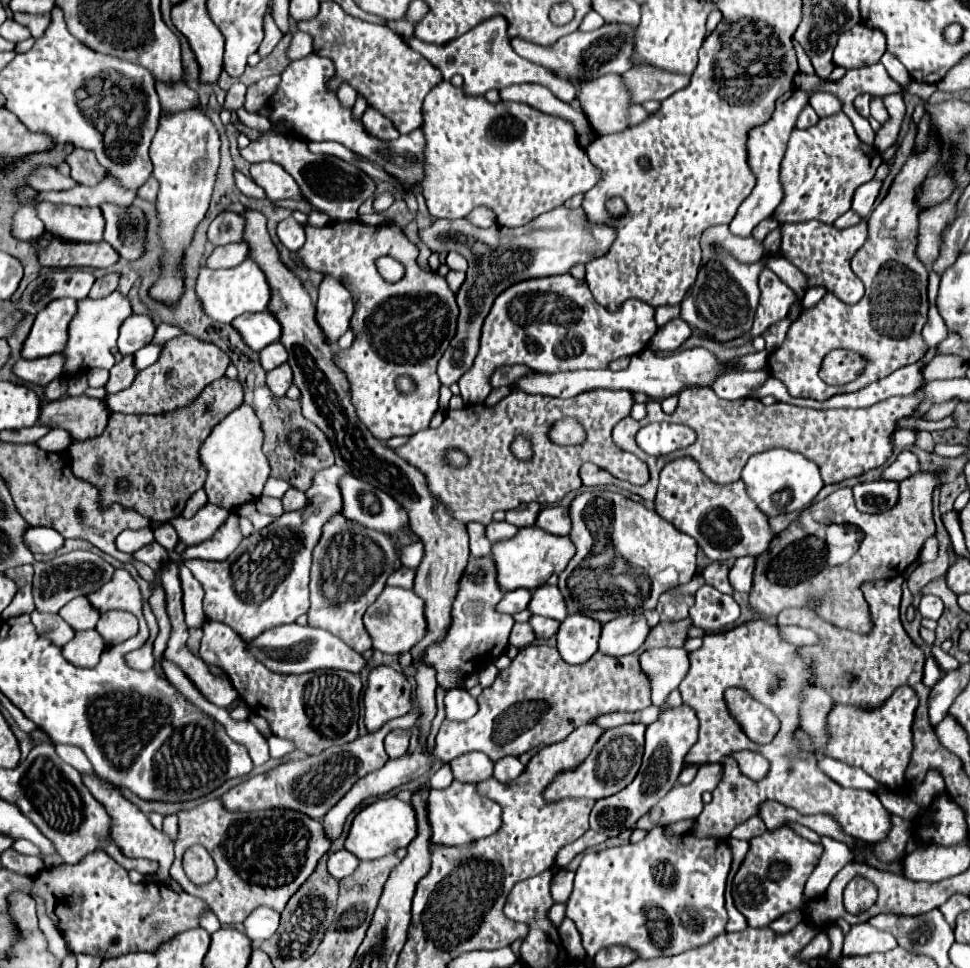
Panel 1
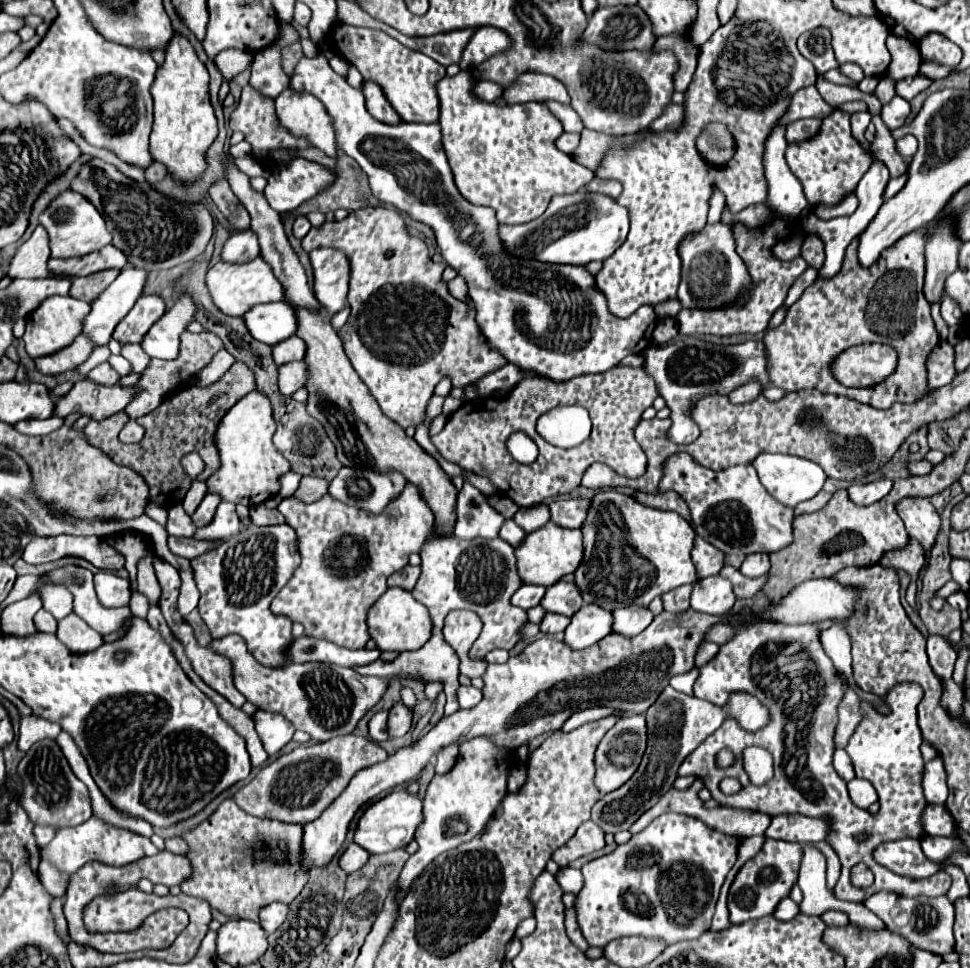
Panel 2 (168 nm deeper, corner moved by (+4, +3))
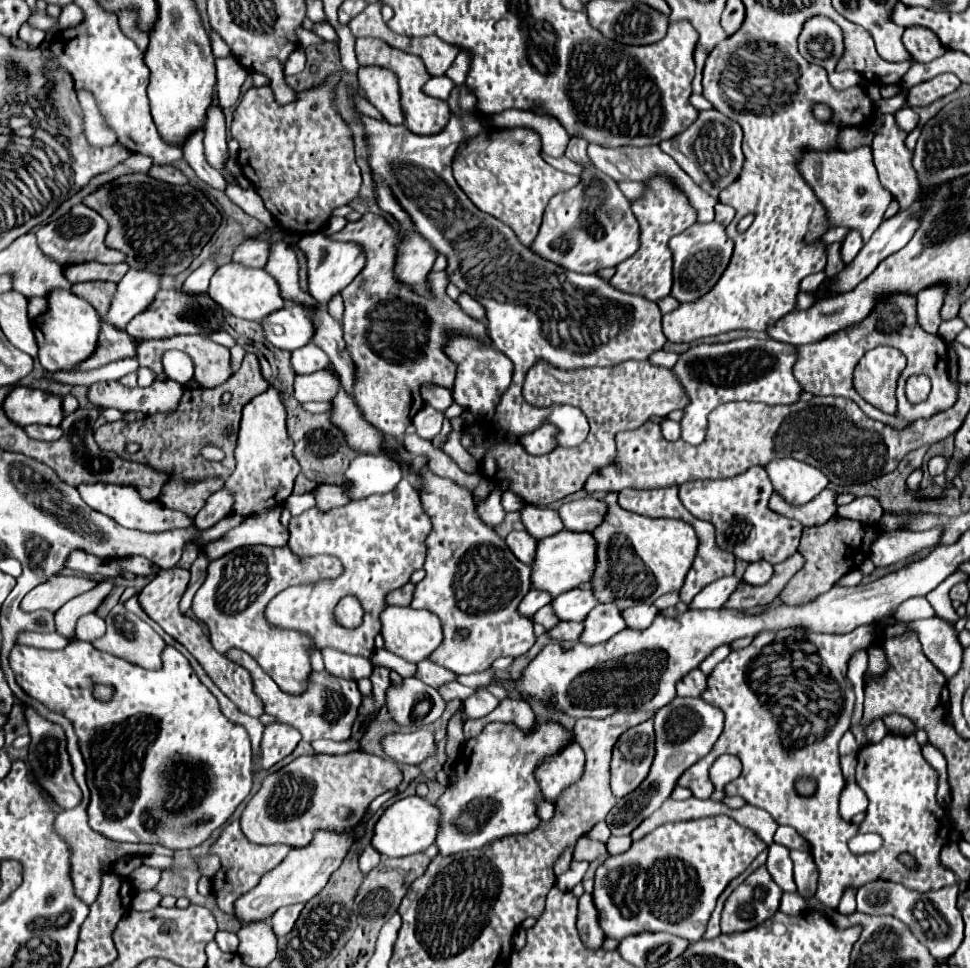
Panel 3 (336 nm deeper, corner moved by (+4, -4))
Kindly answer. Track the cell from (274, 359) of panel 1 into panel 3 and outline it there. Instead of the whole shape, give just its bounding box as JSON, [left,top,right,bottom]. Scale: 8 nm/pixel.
[290,345,330,373]

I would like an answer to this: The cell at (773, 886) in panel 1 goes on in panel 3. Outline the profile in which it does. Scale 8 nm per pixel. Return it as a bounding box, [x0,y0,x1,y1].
[722,865,782,933]

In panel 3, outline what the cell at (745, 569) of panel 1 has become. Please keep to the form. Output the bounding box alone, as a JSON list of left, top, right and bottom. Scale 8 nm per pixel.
[744,561,772,585]

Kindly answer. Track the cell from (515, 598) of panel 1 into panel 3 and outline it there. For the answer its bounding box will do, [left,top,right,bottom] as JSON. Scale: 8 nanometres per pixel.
[518,589,552,619]

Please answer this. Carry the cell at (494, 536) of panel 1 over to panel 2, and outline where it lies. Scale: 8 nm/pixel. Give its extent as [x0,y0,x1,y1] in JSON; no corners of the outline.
[500,520,526,548]

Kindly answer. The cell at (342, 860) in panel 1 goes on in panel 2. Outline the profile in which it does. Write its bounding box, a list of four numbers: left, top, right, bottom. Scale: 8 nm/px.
[340,842,370,874]

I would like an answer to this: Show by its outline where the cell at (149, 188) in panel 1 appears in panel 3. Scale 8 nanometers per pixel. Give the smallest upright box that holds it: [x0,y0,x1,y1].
[148,165,186,185]

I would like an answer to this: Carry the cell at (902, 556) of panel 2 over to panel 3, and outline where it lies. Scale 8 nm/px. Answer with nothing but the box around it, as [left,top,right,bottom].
[870,529,940,569]

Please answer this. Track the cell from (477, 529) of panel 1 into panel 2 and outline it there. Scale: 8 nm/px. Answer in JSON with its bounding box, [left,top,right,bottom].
[456,480,504,538]

